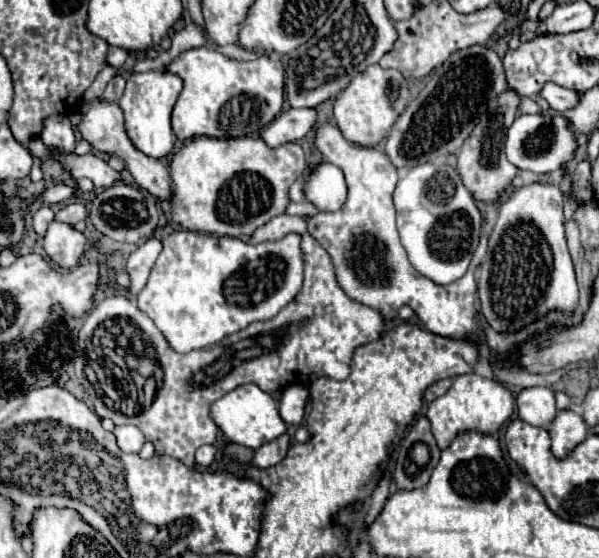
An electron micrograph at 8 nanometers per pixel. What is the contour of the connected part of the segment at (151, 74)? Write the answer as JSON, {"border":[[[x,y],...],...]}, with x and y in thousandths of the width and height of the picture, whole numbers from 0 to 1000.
{"border":[[[282,113],[269,124],[252,124],[239,131],[219,131],[209,163],[199,177],[199,192],[209,203],[209,231],[232,271],[249,281],[275,281],[289,271],[289,231],[285,199],[306,159],[306,142],[282,124]]]}

